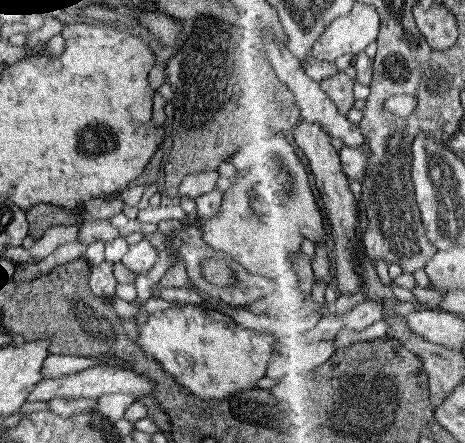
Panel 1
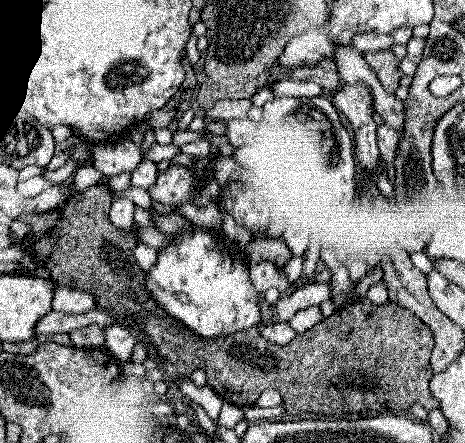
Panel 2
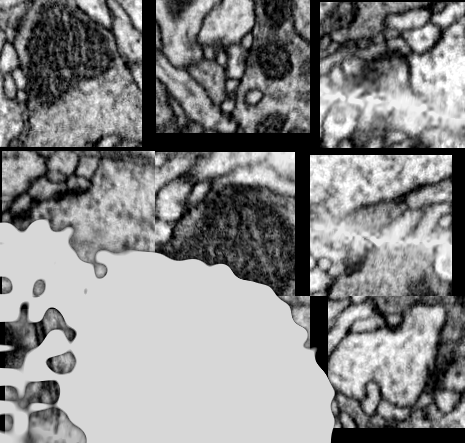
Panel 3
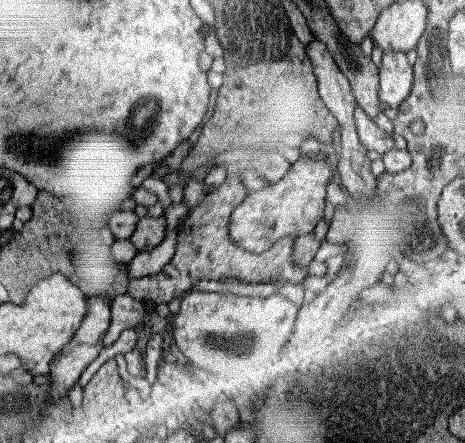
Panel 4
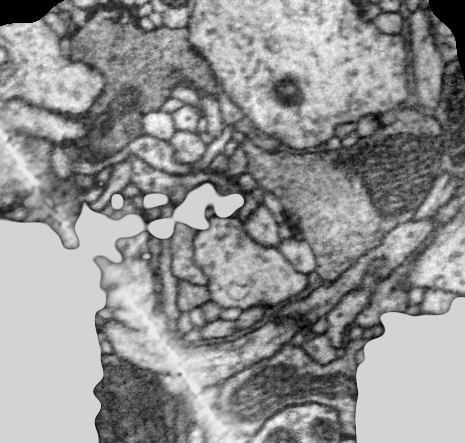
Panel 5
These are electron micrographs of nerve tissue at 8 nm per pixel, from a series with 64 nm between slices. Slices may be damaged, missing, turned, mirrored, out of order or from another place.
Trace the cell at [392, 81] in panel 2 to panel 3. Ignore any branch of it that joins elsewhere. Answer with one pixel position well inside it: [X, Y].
[211, 75]

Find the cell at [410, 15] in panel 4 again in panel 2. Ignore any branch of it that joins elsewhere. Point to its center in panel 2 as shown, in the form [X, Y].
[405, 5]

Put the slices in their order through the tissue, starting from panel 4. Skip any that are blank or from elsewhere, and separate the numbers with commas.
4, 5, 3, 1, 2

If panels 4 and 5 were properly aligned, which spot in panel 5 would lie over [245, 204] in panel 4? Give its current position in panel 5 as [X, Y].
[227, 224]

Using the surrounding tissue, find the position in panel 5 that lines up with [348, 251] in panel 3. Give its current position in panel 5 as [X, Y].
[150, 23]

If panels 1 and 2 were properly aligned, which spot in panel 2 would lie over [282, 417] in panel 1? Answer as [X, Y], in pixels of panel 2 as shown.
[268, 359]

